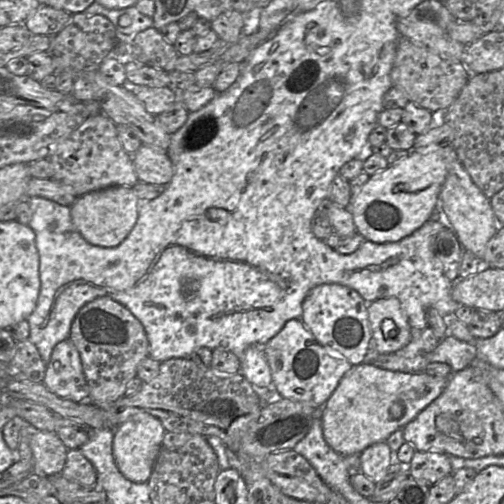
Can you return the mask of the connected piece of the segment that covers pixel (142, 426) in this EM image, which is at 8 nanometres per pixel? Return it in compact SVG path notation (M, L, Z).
M147 413L135 415L115 428L113 456L117 468L126 479L135 483L149 480L165 432L162 423Z

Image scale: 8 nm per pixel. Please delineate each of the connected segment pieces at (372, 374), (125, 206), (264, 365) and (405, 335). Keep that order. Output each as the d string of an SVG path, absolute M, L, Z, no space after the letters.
M362 363L352 366L322 407L321 424L325 441L337 453L360 454L367 447L384 442L395 431L402 430L446 388L449 378L423 373L405 373Z
M113 186L86 193L76 198L71 207L74 226L90 244L116 247L131 233L139 216L141 201L129 186Z
M252 345L247 348L241 358L239 373L253 387L267 387L273 383L271 370L264 352L264 345Z
M382 298L369 303L368 318L372 333L371 350L390 354L410 342L412 327L398 298Z

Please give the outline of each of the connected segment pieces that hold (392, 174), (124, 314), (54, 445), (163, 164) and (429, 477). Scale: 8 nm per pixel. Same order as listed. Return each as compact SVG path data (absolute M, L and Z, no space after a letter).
M432 144L425 148L411 150L405 159L370 176L356 197L351 198L350 205L346 207L353 214L357 233L375 243L397 242L410 236L431 219L437 206L440 205L440 193L447 174L448 167L443 147Z
M109 296L97 297L78 311L71 325L69 339L80 354L89 387L89 401L100 408L124 396L128 382L136 377L139 363L149 357L149 342L143 324L129 308Z
M35 431L30 436L30 446L34 473L44 476L61 473L68 449L55 432Z
M141 145L132 155L138 181L152 185L167 186L173 178L173 163L165 152Z
M416 451L409 463L410 477L425 481L429 487L447 475L453 475L449 456L438 452Z

